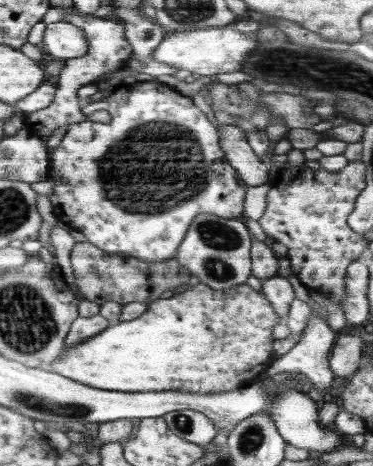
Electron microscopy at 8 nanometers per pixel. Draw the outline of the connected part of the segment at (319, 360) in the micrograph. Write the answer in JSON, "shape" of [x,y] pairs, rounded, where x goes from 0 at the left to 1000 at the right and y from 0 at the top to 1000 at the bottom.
{"shape":[[[836,665],[826,678],[826,691],[815,706],[815,717],[804,730],[783,745],[767,760],[756,762],[751,770],[732,773],[713,796],[721,809],[735,809],[735,803],[756,796],[780,796],[796,800],[815,800],[820,809],[831,811],[842,833],[847,833],[866,852],[882,854],[890,843],[890,826],[895,824],[895,798],[882,785],[882,762],[895,740],[898,727],[909,715],[890,708],[885,700],[869,691],[858,676]]]}

